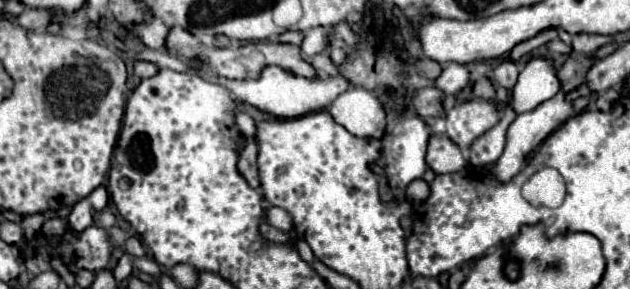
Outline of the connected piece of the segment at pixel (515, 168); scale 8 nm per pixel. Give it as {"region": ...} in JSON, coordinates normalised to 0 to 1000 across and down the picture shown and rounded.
{"region":[[[884,318],[875,346],[859,353],[849,381],[821,394],[817,415],[805,443],[805,505],[802,505],[802,526],[795,533],[795,547],[779,581],[779,602],[786,609],[786,623],[789,630],[808,630],[814,609],[821,609],[827,595],[833,554],[837,554],[837,533],[843,533],[906,394],[910,394],[910,360],[900,353],[897,325],[890,325],[890,318]]]}

